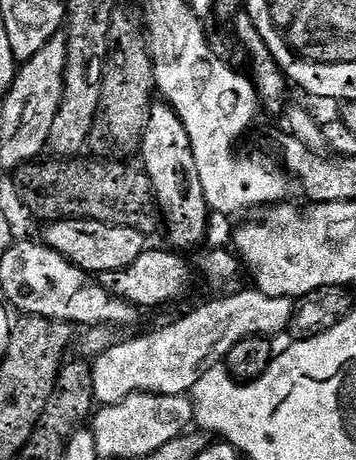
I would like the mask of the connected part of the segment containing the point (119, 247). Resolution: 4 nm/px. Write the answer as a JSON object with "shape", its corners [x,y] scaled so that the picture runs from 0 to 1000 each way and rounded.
{"shape":[[[171,476],[126,489],[129,513],[124,528],[152,548],[166,548],[191,570],[228,583],[244,596],[281,600],[292,591],[320,591],[326,585],[354,583],[404,548],[416,535],[413,511],[399,509],[382,493],[289,485],[287,480],[233,476]]]}

